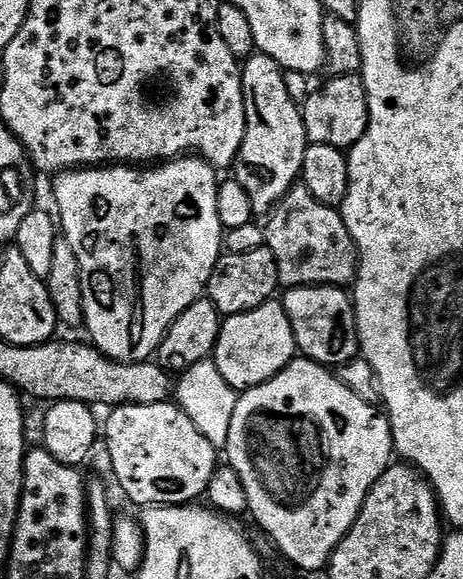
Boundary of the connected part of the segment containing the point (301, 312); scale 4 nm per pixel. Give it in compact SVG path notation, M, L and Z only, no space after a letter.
M290 287L283 292L282 302L293 329L297 352L305 359L313 359L329 369L339 369L361 354L360 334L356 328L354 299L342 287Z

